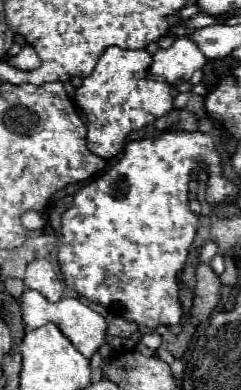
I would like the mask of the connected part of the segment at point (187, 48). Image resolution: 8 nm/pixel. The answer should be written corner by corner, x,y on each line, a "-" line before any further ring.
178,38
168,50
158,48
152,56
148,78
168,84
190,80
190,76
204,66
206,58
190,38

